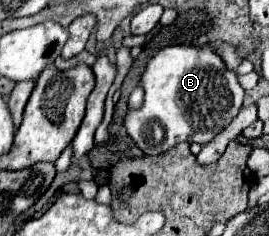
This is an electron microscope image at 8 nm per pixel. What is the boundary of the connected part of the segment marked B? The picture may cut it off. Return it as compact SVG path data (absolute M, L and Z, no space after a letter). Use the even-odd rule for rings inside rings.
M175 44L159 50L149 60L139 86L145 92L143 106L127 110L123 126L147 156L163 154L179 142L207 144L237 116L243 102L243 88L215 46Z

